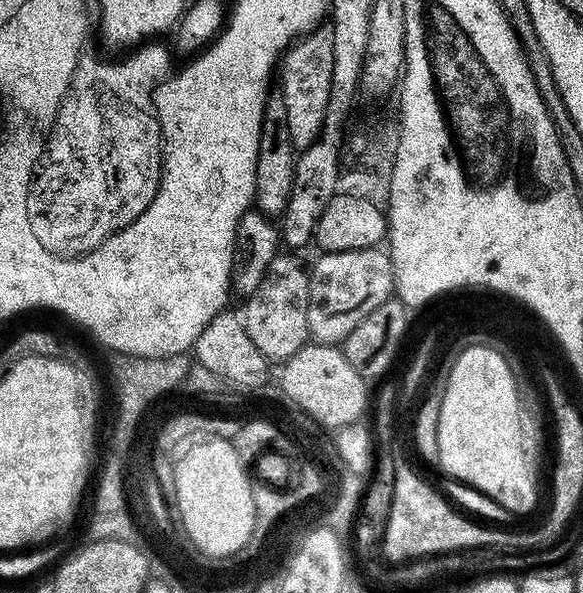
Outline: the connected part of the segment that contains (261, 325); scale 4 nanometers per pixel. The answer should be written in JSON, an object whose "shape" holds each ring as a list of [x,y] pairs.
{"shape":[[[289,251],[278,252],[270,261],[258,289],[244,302],[243,320],[251,343],[263,351],[270,363],[284,363],[310,340],[307,327],[307,303],[309,302],[309,269],[300,261],[300,256]]]}

